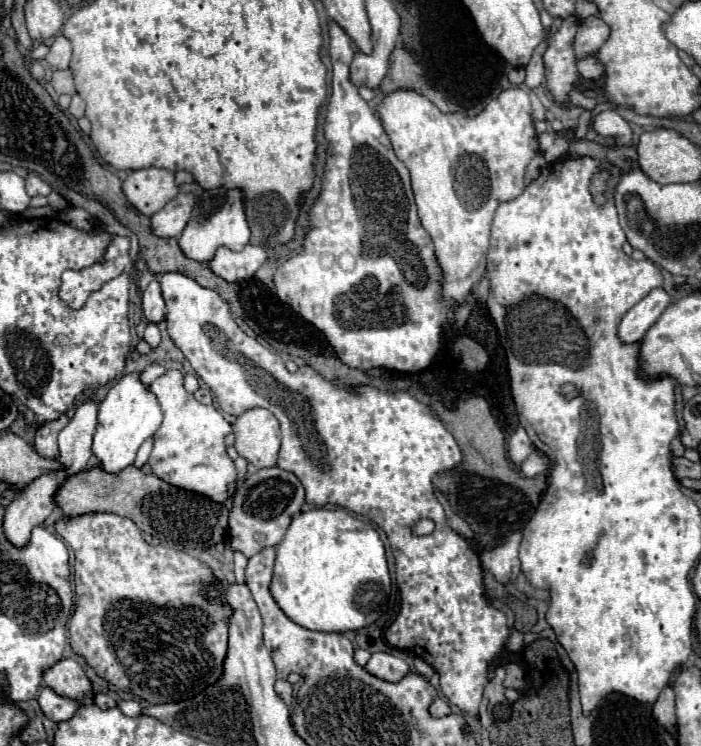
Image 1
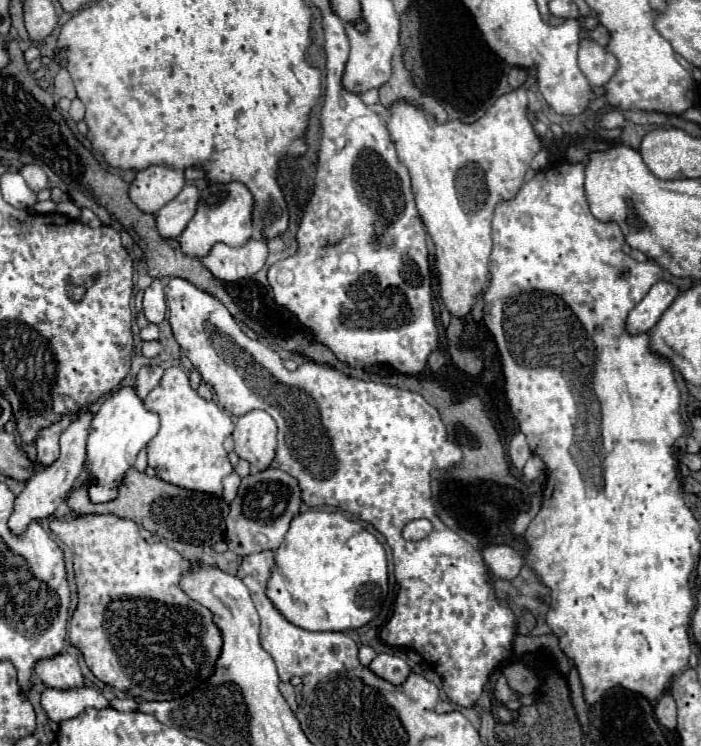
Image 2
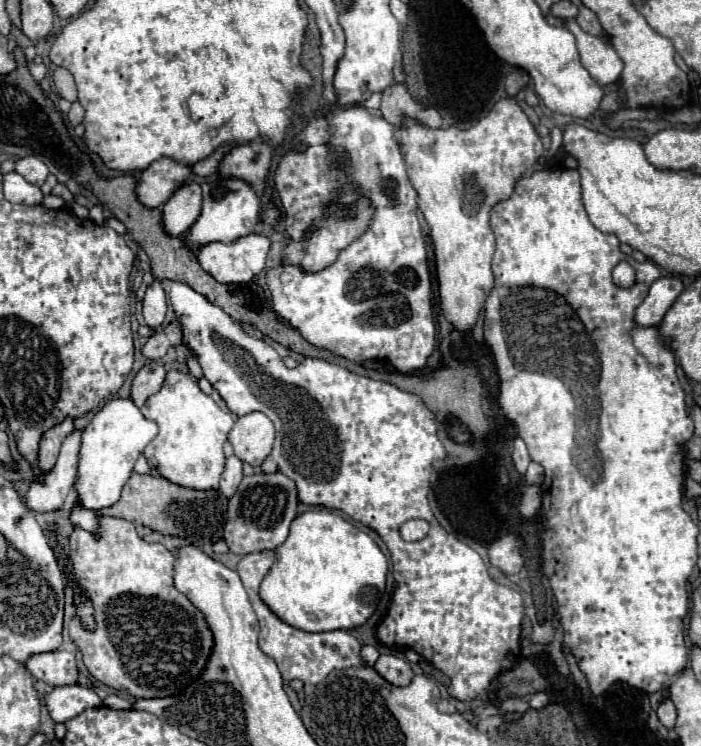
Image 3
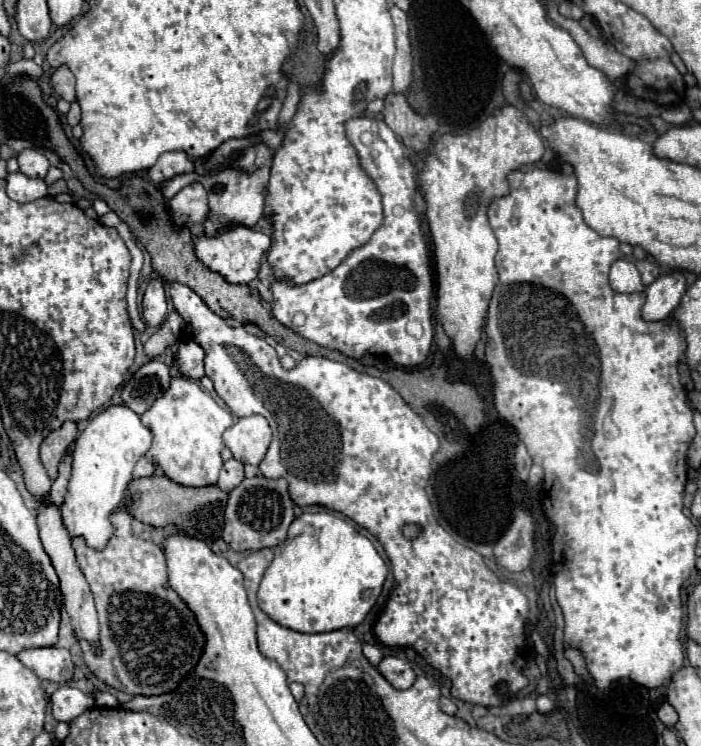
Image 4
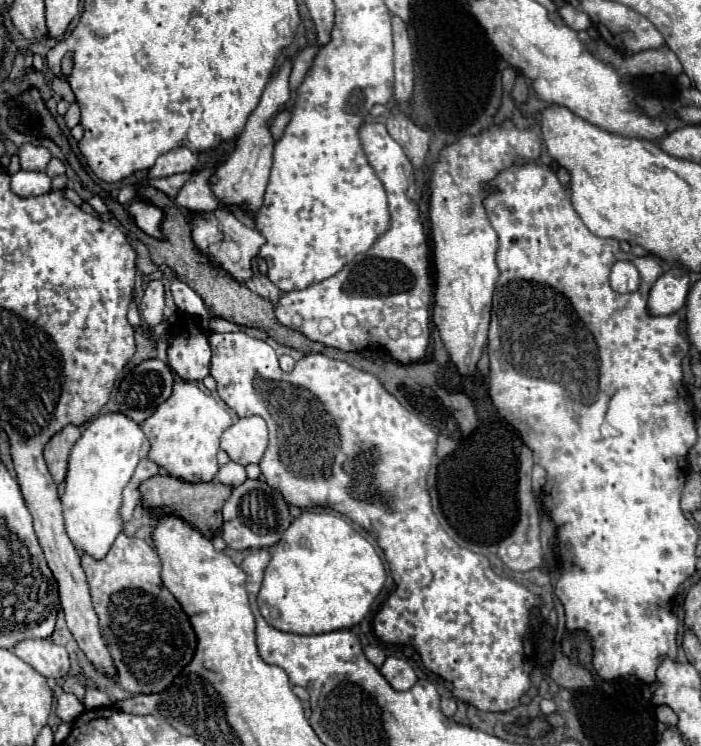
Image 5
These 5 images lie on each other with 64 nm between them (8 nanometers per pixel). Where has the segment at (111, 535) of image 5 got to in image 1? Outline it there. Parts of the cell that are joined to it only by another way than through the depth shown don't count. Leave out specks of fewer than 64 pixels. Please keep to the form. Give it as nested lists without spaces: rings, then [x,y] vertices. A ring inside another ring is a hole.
[[[140,374],[122,376],[106,394],[104,402],[98,408],[98,426],[92,438],[92,454],[98,458],[98,466],[116,474],[126,466],[134,464],[136,452],[144,440],[152,438],[162,422],[162,410],[154,394],[140,382]]]

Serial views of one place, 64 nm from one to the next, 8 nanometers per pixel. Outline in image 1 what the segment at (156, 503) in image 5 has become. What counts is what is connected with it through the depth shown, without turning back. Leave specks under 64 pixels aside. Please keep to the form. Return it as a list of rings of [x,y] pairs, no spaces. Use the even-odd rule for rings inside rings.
[[[128,466],[118,474],[106,474],[100,468],[80,472],[58,490],[56,502],[62,506],[64,514],[72,518],[94,512],[112,512],[132,518],[142,532],[154,536],[164,546],[184,550],[210,548],[224,542],[228,532],[228,510],[224,504],[216,504],[206,496],[174,488],[154,474],[144,474],[136,466]]]

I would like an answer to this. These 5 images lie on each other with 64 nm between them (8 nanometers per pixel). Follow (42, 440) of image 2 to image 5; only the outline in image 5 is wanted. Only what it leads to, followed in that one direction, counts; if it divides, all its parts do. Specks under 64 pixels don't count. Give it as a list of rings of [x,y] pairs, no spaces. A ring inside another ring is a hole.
[[[66,426],[44,448],[44,458],[46,458],[48,470],[54,476],[56,484],[64,482],[64,478],[66,478],[68,456],[70,456],[70,450],[78,438],[80,438],[80,430],[76,426]]]

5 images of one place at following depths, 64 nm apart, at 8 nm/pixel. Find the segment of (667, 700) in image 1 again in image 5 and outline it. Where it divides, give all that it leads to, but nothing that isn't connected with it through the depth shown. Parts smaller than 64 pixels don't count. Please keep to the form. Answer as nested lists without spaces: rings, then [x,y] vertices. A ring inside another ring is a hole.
[[[658,706],[658,708],[656,708],[656,716],[658,716],[658,720],[664,722],[666,726],[676,726],[676,722],[678,722],[678,716],[676,716],[674,710],[668,708],[668,706]]]

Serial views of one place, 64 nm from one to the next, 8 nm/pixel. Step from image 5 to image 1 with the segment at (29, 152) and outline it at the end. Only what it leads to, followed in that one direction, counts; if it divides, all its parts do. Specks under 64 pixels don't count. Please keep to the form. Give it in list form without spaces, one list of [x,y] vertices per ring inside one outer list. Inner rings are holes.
[[[30,172],[30,174],[26,176],[26,192],[28,192],[30,196],[38,196],[38,194],[48,196],[48,194],[50,194],[50,186],[42,180],[42,176]]]

